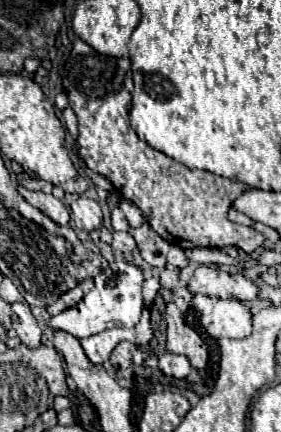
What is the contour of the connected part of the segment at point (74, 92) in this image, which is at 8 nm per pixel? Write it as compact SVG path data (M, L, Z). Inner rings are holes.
M83 40L73 42L71 56L67 60L67 74L63 78L63 88L69 98L69 106L77 114L79 120L79 156L85 160L85 164L103 176L107 176L113 186L133 204L137 204L151 224L151 228L165 238L167 242L173 242L179 248L223 248L223 246L235 246L243 252L253 252L257 246L265 242L265 236L257 232L255 228L249 226L239 226L227 218L227 212L231 204L251 186L243 182L233 182L221 176L215 176L211 172L203 170L191 170L173 158L153 150L147 142L139 140L135 130L129 126L129 108L131 108L131 90L133 90L133 80L131 80L131 62L125 58L111 58L95 52L89 44Z

